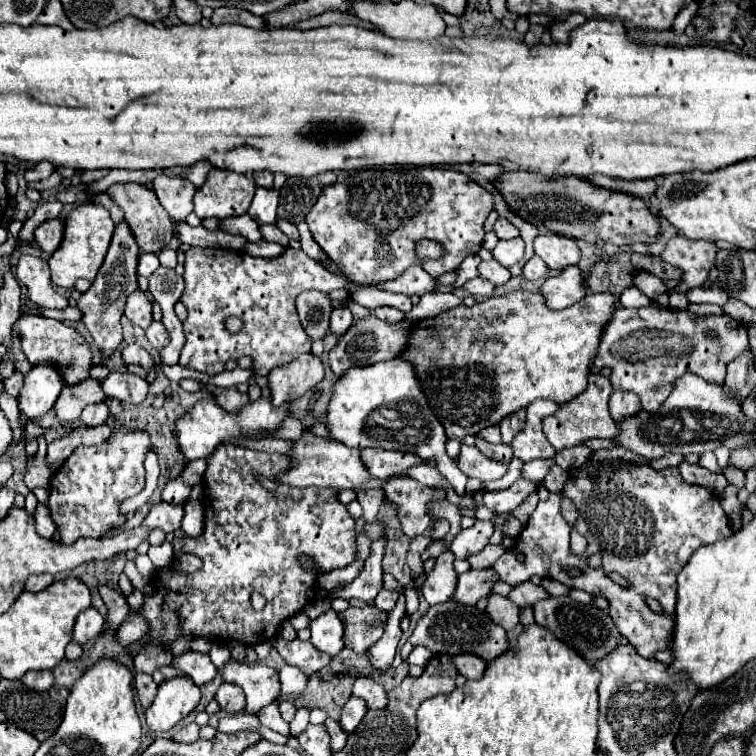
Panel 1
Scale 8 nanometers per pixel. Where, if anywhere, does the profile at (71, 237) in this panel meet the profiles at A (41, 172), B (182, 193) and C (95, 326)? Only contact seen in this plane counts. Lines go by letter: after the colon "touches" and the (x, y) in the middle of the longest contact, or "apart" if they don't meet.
A: apart
B: apart
C: touches (106, 253)

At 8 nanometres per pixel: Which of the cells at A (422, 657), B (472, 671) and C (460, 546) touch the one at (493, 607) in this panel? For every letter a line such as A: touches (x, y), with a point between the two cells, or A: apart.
A: apart
B: apart
C: apart

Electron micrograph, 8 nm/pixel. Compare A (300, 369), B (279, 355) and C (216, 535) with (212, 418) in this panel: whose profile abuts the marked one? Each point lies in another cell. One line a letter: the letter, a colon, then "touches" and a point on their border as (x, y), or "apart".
A: touches (277, 406)
B: apart
C: touches (216, 448)

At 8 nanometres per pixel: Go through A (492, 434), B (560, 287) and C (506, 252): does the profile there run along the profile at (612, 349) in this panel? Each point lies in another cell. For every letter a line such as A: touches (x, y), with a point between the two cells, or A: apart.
A: apart
B: apart
C: apart

